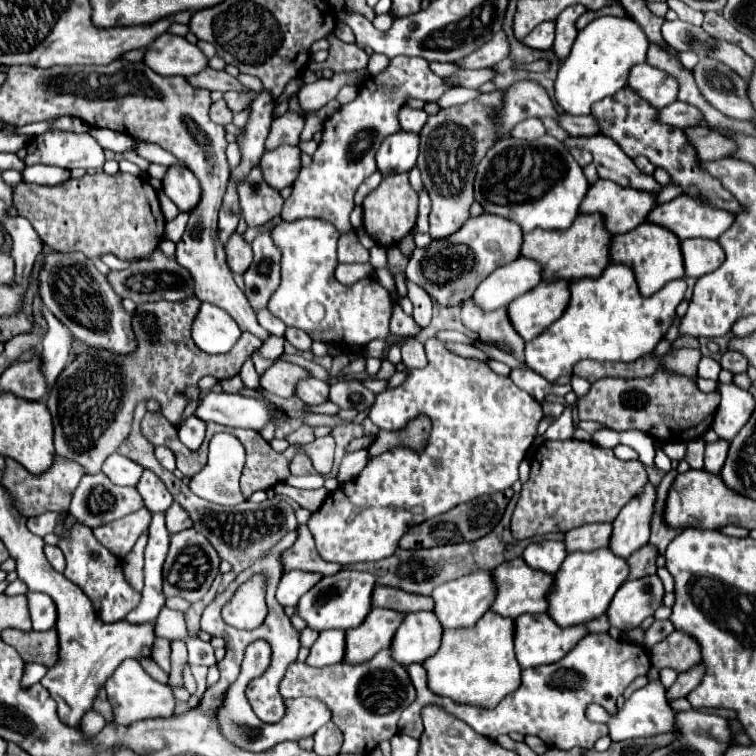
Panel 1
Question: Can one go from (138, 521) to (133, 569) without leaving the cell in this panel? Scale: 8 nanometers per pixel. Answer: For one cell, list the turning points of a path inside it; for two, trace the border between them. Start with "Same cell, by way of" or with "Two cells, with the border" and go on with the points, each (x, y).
Two cells, with the border (122, 559), (131, 552), (135, 543), (143, 534), (143, 532), (149, 529)

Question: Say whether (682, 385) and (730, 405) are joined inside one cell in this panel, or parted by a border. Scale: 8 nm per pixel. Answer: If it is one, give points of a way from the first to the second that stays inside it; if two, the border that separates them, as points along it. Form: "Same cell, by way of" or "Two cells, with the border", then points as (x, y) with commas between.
Two cells, with the border (712, 428), (713, 420), (716, 417), (716, 413), (719, 412), (720, 407), (720, 392), (718, 390)

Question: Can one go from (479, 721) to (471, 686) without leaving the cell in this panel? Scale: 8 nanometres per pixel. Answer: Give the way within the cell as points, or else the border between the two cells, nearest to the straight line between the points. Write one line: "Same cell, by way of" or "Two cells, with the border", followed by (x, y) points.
Two cells, with the border (432, 690), (434, 693), (437, 693), (437, 696), (450, 698), (457, 704), (475, 705), (483, 710), (493, 709), (505, 696), (513, 692)

